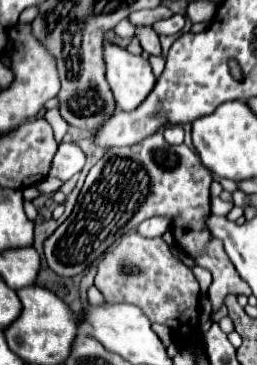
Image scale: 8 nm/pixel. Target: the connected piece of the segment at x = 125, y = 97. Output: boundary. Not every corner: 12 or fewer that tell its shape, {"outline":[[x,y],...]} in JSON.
{"outline":[[105,43],[105,75],[123,111],[157,83],[147,57]]}

